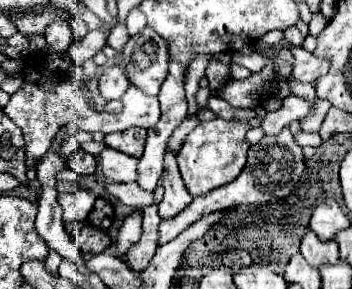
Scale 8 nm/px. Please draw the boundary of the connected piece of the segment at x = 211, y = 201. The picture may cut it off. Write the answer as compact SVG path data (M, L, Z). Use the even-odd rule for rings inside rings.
M284 127L278 135L264 137L264 141L250 147L246 167L232 183L216 187L208 195L194 197L190 207L186 207L186 211L180 211L174 219L162 219L160 221L160 239L158 239L158 243L164 245L170 239L176 239L180 231L184 231L194 221L198 221L198 219L202 219L202 217L206 217L214 211L236 207L236 205L248 205L248 203L266 203L266 201L272 201L272 199L286 197L292 191L292 187L296 185L296 181L300 179L302 171L304 171L302 149L300 149L300 145L296 145L294 135L290 133L290 129Z

